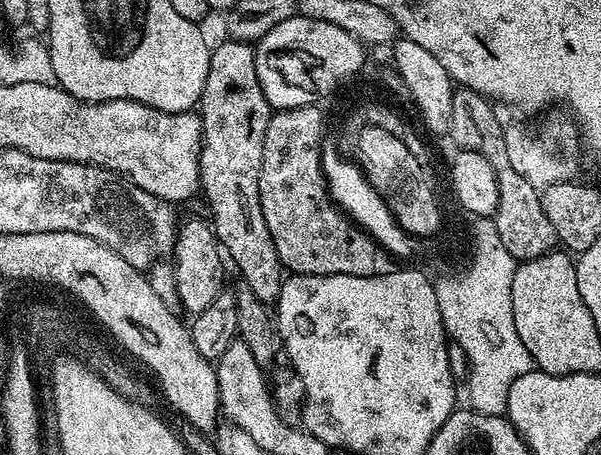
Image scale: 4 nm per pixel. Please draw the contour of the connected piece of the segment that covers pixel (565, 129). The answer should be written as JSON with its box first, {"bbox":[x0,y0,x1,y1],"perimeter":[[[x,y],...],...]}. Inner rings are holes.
{"bbox":[503,109,584,189],"perimeter":[[[565,109],[547,110],[541,119],[542,131],[537,131],[526,123],[507,122],[503,126],[504,146],[508,149],[508,162],[512,169],[516,169],[524,181],[539,189],[577,180],[578,170],[582,167],[582,155],[584,156],[584,140],[579,124]]]}

